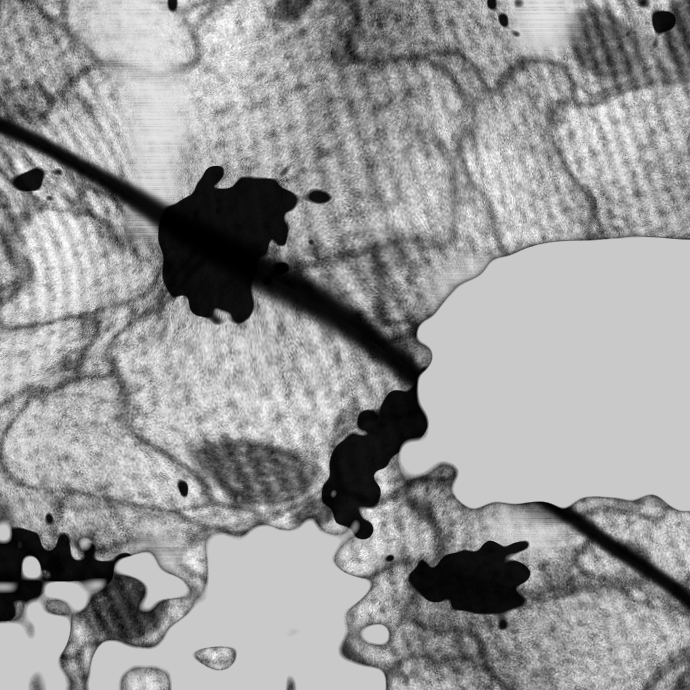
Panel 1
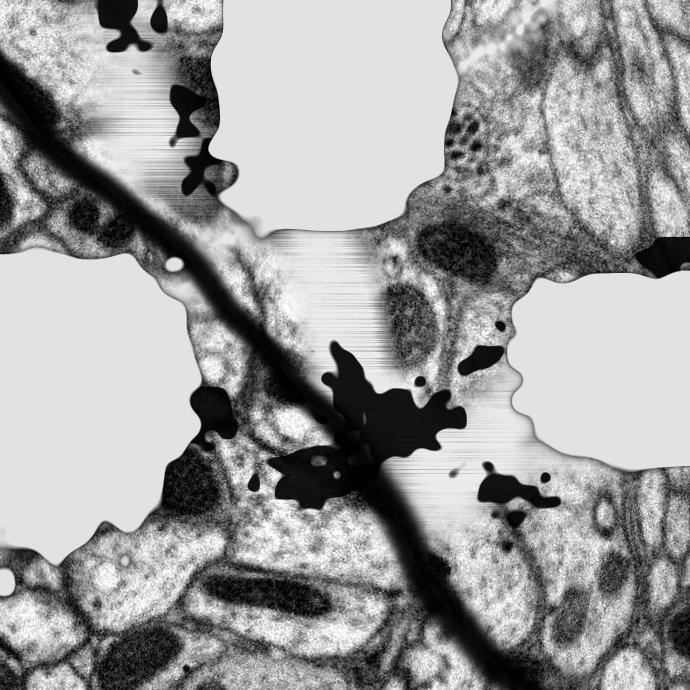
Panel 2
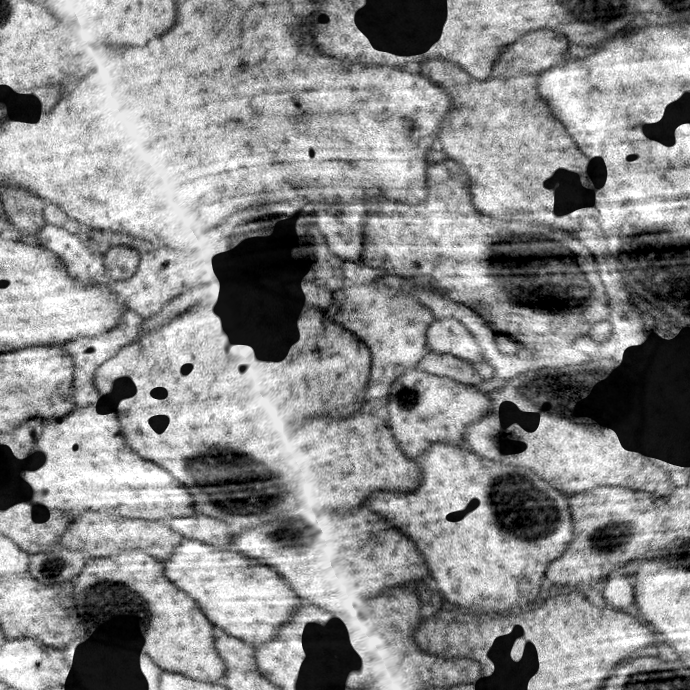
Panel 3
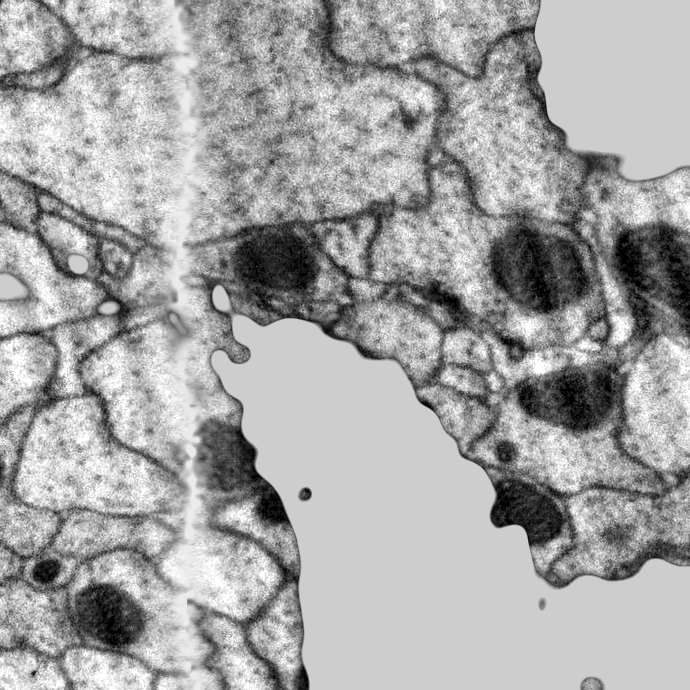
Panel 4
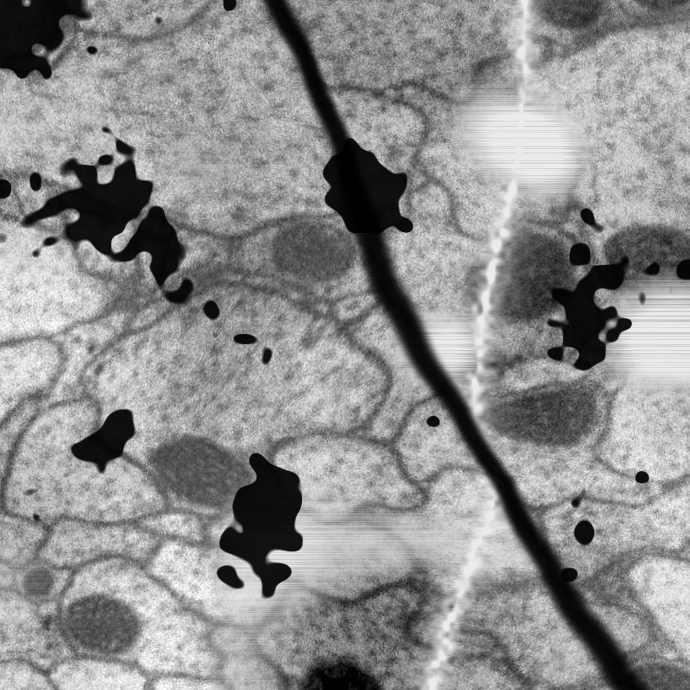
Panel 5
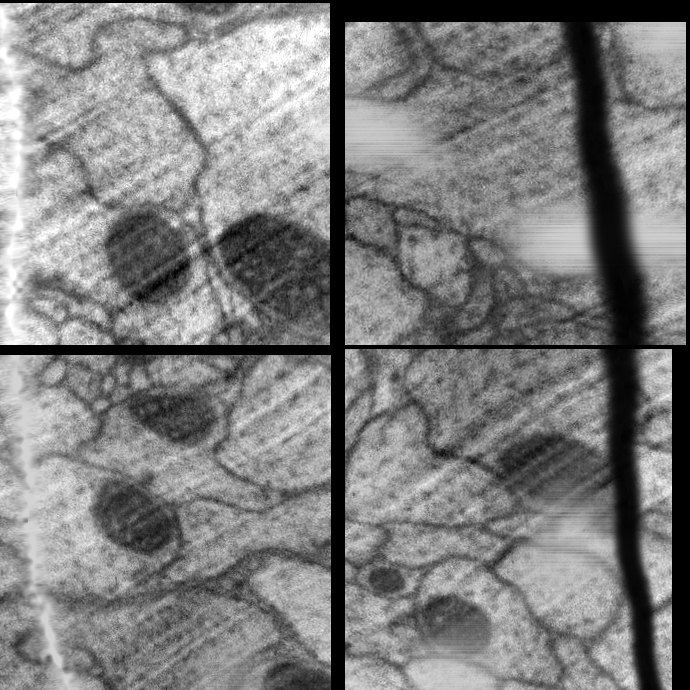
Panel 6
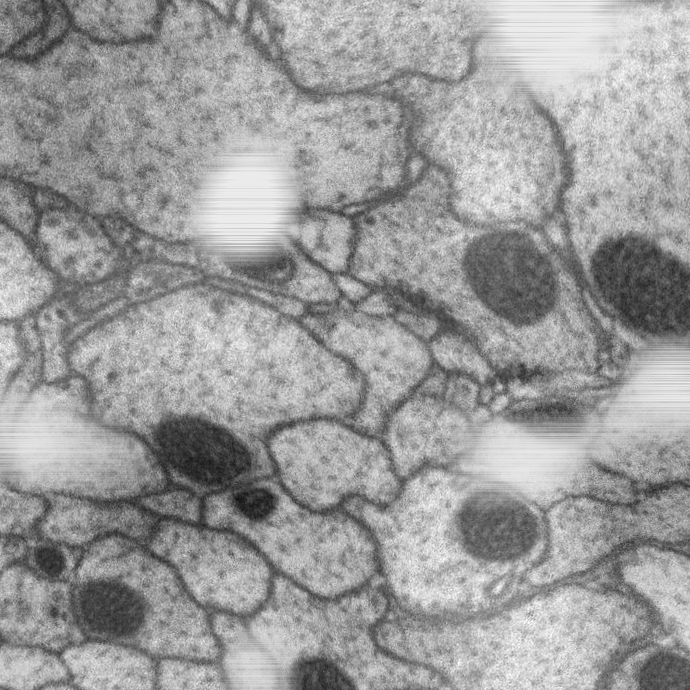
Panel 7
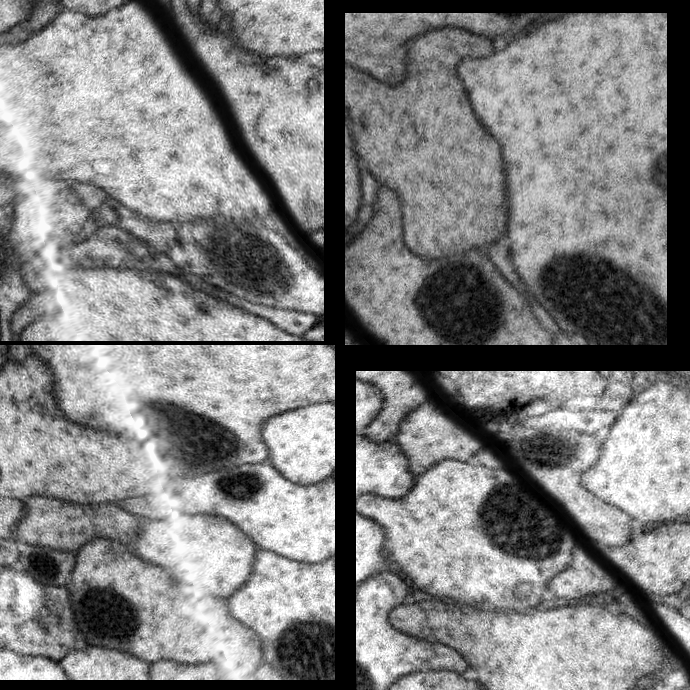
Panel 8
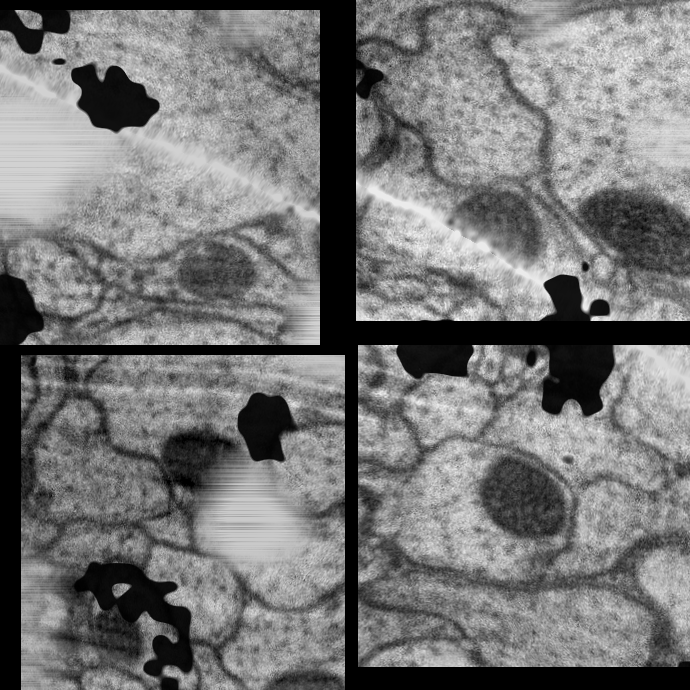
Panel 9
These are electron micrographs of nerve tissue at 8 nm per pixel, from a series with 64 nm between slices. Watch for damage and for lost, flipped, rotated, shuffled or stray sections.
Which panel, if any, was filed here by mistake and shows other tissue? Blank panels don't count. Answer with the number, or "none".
2

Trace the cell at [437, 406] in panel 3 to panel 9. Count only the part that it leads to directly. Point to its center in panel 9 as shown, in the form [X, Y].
[449, 406]

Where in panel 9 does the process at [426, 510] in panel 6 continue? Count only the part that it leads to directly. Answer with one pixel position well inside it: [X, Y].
[78, 473]

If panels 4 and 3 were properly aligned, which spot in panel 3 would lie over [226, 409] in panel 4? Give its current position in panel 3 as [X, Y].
[236, 434]

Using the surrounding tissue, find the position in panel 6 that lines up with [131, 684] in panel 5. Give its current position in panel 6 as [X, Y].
[491, 687]

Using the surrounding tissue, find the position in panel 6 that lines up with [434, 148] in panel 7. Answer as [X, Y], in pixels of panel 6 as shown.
[51, 130]

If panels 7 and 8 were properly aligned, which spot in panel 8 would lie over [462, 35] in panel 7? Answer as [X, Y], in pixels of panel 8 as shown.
[405, 37]

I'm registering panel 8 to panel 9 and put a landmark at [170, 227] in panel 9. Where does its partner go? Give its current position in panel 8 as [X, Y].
[184, 188]

